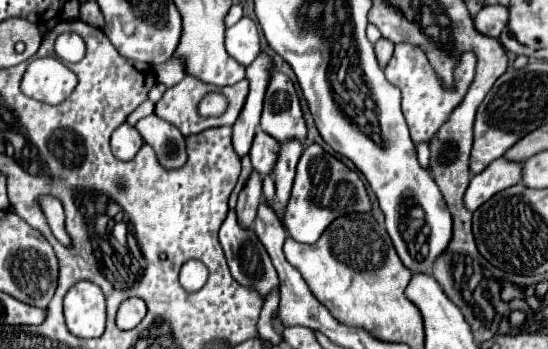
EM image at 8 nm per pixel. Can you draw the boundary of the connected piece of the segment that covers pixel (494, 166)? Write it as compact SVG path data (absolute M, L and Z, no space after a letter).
M501 157L501 159L493 161L483 173L471 177L471 183L469 183L467 195L465 195L465 205L473 213L479 205L483 205L495 193L499 193L511 185L517 185L519 181L521 181L521 165Z

